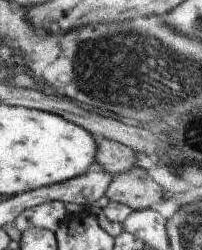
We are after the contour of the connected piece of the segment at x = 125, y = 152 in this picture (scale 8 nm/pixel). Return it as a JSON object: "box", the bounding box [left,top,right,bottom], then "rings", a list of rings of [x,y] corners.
{"box":[95,134,137,175],"rings":[[[95,134],[97,138],[101,138],[101,144],[99,144],[99,150],[97,150],[97,164],[99,168],[102,168],[105,172],[110,172],[112,175],[121,174],[121,172],[129,172],[129,170],[133,170],[135,166],[137,166],[137,156],[135,156],[135,151],[127,144],[123,144],[123,142],[117,142],[117,140],[111,140],[111,138],[105,138],[105,136],[98,136]]]}

